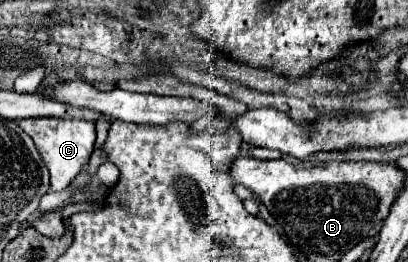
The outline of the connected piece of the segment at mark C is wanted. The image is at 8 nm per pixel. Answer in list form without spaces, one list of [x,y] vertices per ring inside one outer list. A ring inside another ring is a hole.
[[[27,118],[19,126],[33,138],[43,162],[51,172],[51,190],[67,188],[73,178],[89,162],[95,148],[95,124],[83,120],[59,120],[59,118]]]

